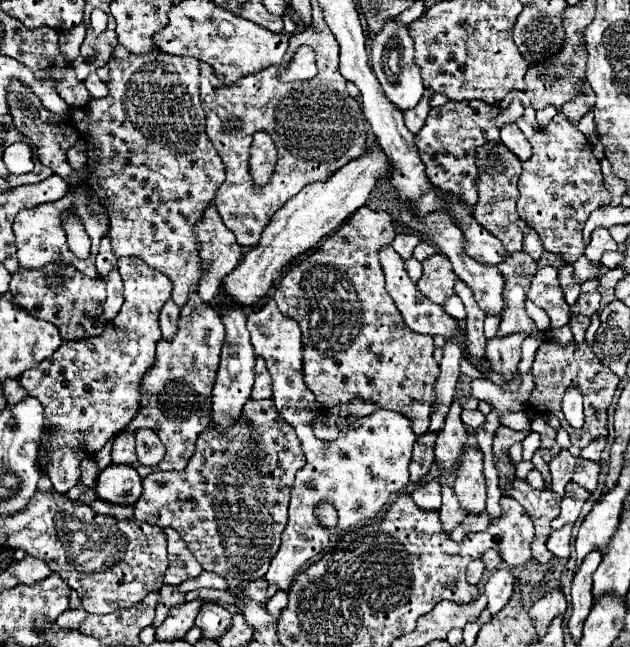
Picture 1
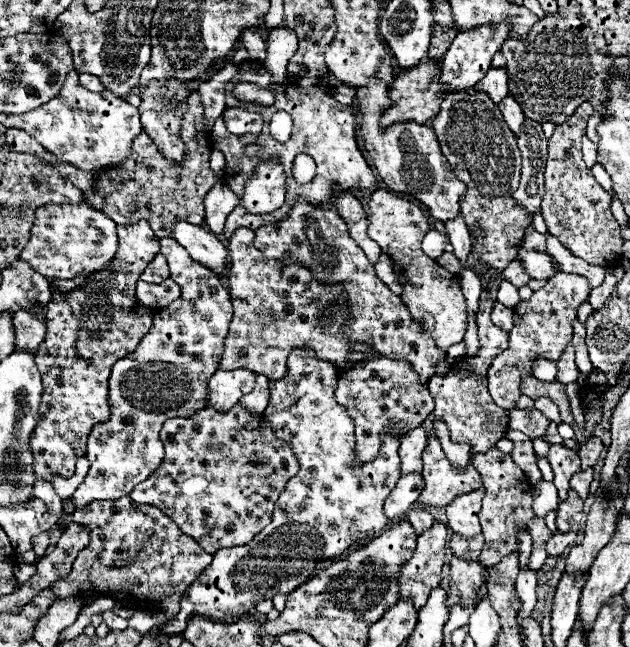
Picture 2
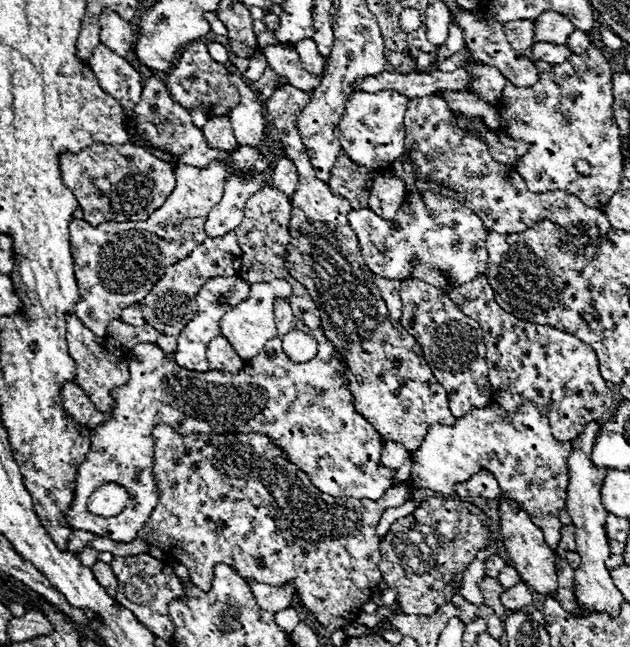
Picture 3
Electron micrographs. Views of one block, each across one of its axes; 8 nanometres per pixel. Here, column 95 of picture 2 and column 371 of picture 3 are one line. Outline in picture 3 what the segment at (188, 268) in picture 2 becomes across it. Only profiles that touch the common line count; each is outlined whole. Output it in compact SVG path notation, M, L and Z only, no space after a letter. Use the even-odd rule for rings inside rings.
M286 298L274 300L274 314L278 336L268 340L264 350L248 360L244 370L236 376L212 370L190 372L180 368L174 362L174 356L166 354L156 344L136 344L126 352L130 380L112 394L116 408L110 412L110 418L90 432L92 446L76 474L76 498L66 512L74 530L94 532L116 542L132 542L136 538L158 502L152 480L154 442L150 436L150 430L156 424L170 424L182 434L238 434L248 430L266 434L282 452L286 452L286 458L292 464L308 474L320 492L334 498L382 498L392 486L394 470L378 468L382 440L372 424L354 410L346 378L340 372L342 360L338 352L328 344L322 330L306 330L306 334L318 340L318 354L304 364L290 362L282 352L282 336L292 328L304 332L304 324L292 316ZM108 482L122 486L128 492L128 502L118 516L96 518L88 512L86 502L98 486Z

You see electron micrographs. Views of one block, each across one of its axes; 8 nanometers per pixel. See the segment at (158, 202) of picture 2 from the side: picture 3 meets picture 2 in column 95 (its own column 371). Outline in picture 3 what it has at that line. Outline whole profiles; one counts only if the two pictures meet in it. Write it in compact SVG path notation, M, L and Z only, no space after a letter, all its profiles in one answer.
M340 154L332 168L328 186L332 194L346 198L354 210L368 208L368 196L372 190L372 172L368 168L358 168L358 164L352 164L352 160L348 160L348 156Z

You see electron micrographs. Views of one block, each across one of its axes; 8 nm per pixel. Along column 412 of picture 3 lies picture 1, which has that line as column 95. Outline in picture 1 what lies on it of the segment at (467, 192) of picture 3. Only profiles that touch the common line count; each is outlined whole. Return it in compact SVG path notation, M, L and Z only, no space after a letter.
M116 46L108 68L110 80L106 84L110 94L106 98L92 98L86 106L70 112L76 130L88 142L90 186L110 216L108 236L112 238L112 252L118 258L136 256L150 268L172 278L172 300L182 308L188 304L188 294L198 290L200 276L204 274L194 224L216 200L216 192L226 180L224 164L204 132L204 112L198 92L198 60L164 52L134 54L124 46Z

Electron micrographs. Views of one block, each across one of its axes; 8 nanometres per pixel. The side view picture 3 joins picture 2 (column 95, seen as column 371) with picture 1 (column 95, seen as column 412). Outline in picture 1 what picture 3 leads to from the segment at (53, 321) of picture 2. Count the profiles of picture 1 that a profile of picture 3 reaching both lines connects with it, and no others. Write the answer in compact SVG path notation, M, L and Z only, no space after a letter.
M128 256L118 260L118 272L124 280L124 304L114 320L108 322L106 330L100 336L88 340L62 342L56 354L50 360L44 360L38 368L28 370L20 376L22 388L26 388L28 396L38 398L44 406L44 428L48 434L40 440L38 464L42 472L52 480L56 492L68 492L78 484L80 478L80 462L90 454L100 450L108 438L116 436L138 412L140 404L140 384L142 376L152 368L156 360L156 344L162 340L158 314L160 308L170 300L172 280L146 266L140 258Z

